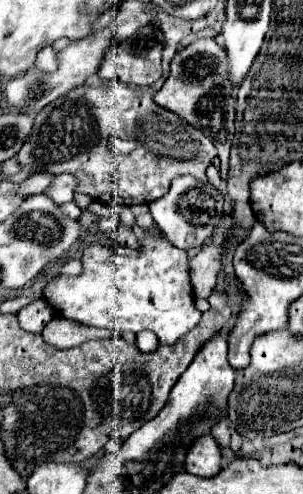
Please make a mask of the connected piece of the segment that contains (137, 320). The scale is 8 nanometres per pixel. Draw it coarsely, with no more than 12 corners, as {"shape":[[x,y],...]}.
{"shape":[[102,236],[58,276],[54,312],[176,344],[200,320],[190,258],[164,236]]}

